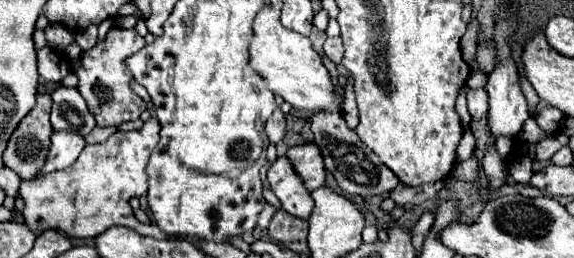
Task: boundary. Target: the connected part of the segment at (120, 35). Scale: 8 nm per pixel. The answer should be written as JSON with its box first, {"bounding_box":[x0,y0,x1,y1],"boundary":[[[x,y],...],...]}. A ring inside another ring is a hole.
{"bounding_box":[73,27,147,127],"boundary":[[[113,27],[113,29],[109,29],[109,33],[103,41],[97,41],[97,45],[93,49],[81,53],[79,63],[75,65],[73,73],[79,79],[77,89],[83,95],[83,99],[87,101],[87,107],[91,109],[99,127],[119,125],[123,121],[135,121],[147,109],[145,101],[129,89],[129,81],[133,77],[125,63],[133,53],[137,53],[143,47],[145,47],[145,39],[135,29]]]}

